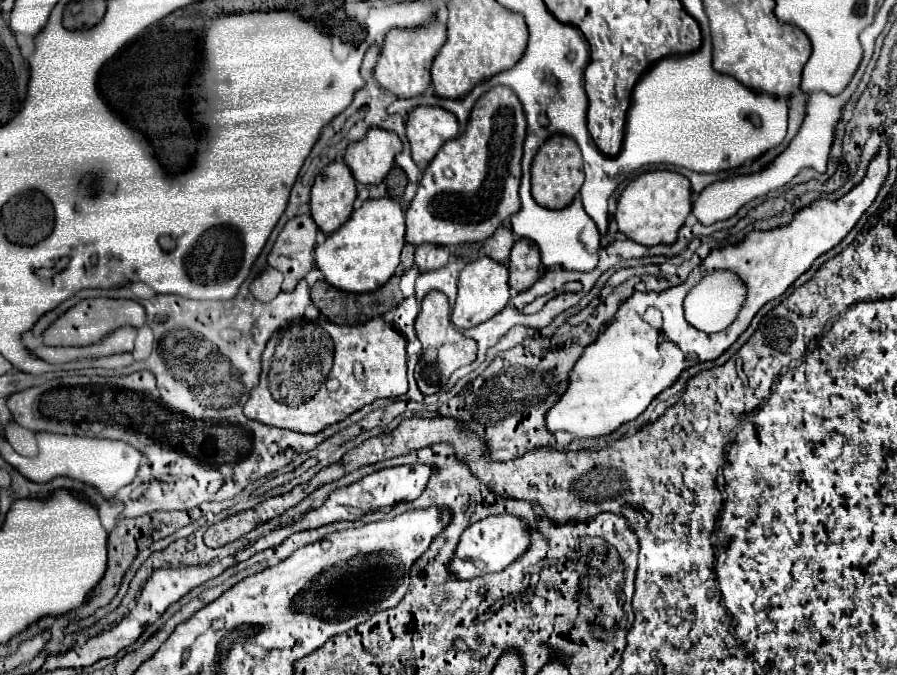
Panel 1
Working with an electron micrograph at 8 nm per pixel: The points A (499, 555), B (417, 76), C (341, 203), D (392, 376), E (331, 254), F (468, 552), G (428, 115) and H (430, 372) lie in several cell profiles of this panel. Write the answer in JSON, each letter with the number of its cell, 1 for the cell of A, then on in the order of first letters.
{"A":1,"B":2,"C":3,"D":4,"E":5,"F":1,"G":6,"H":7}

